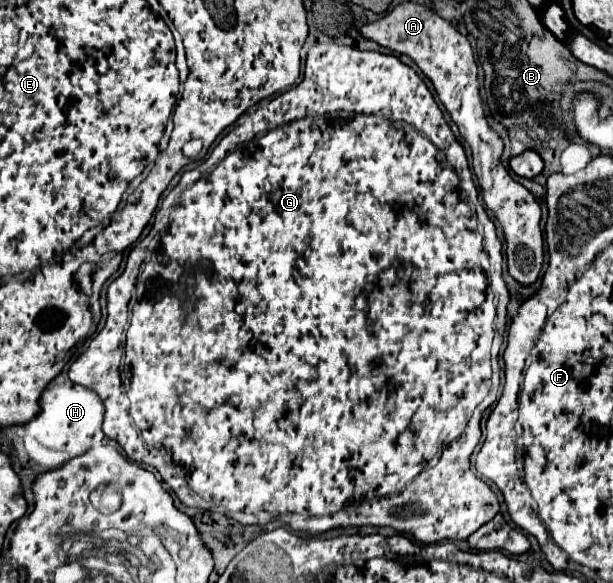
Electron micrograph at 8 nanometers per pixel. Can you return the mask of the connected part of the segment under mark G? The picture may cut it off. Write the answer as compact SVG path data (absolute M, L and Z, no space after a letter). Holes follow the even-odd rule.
M325 43L325 45L315 45L309 49L307 53L307 61L305 61L305 71L303 71L303 79L297 87L293 87L289 93L281 95L281 97L291 97L295 101L297 107L297 119L305 117L305 121L289 121L289 125L277 125L277 129L265 129L265 133L233 133L233 129L219 141L219 145L213 149L213 153L195 169L185 171L181 181L177 183L177 187L163 199L161 209L155 215L155 223L149 231L149 235L133 249L128 255L126 267L121 277L113 281L107 291L107 320L105 329L97 335L97 339L93 339L87 347L85 353L79 355L79 359L71 365L69 369L69 379L77 385L83 385L87 389L93 389L105 403L105 421L103 421L103 433L105 437L117 441L125 455L131 461L137 463L145 463L145 465L153 465L163 481L175 491L175 495L179 497L179 501L187 507L201 507L207 511L217 511L217 513L243 513L243 515L255 515L255 517L243 517L235 515L239 521L243 521L241 525L267 525L267 523L257 523L257 521L281 521L285 523L285 519L291 517L291 521L296 523L285 523L295 531L309 531L309 533L323 533L331 527L361 527L361 525L377 525L377 527L393 527L399 533L411 533L417 541L421 543L441 543L441 541L457 541L457 539L467 539L471 533L475 533L481 525L489 523L493 519L493 515L499 513L499 499L493 493L493 489L477 479L471 469L471 455L477 447L481 437L480 422L483 411L488 409L495 401L497 401L500 392L500 366L499 357L500 349L503 343L503 333L505 333L506 321L503 327L497 329L493 339L493 319L497 317L497 305L507 305L510 301L510 293L507 291L507 285L501 277L501 239L497 237L497 227L495 223L489 219L485 207L483 211L475 211L469 205L469 189L473 187L473 195L479 197L475 181L471 177L471 171L467 169L467 155L463 145L455 139L451 127L447 125L441 109L437 107L431 91L427 89L427 85L421 81L421 77L407 65L403 65L397 57L393 55L385 55L385 53L377 53L377 51L361 51L355 47L347 47L347 45L337 45L337 43ZM333 85L337 85L337 101L341 101L341 105L345 105L345 113L333 113ZM205 291L205 319L201 321L201 305L197 305L197 301L201 301Z

